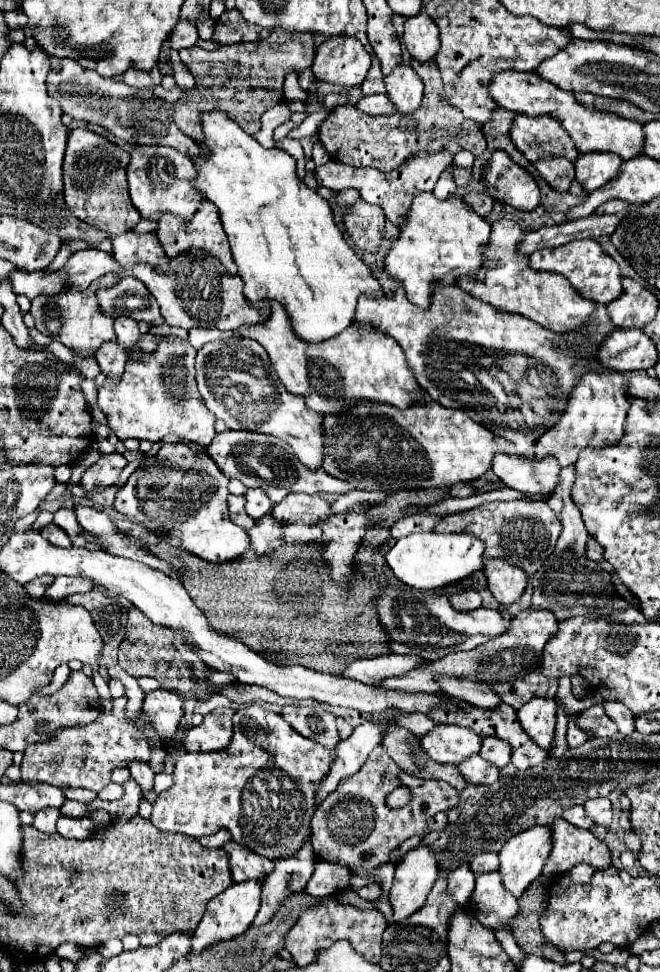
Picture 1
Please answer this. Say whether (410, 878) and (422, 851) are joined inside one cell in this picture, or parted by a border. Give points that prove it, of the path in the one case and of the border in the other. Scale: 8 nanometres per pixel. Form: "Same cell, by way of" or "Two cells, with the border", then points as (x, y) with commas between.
Same cell, by way of (417, 865)

